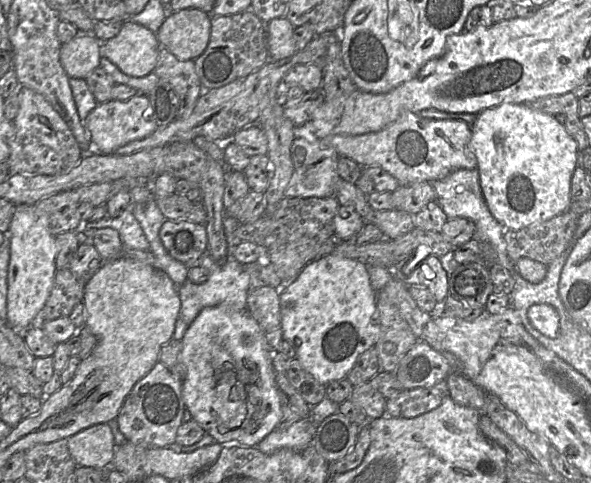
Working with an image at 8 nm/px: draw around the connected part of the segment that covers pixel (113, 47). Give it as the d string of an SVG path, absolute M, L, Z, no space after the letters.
M131 20L123 22L120 32L115 37L98 41L101 56L108 58L131 77L144 77L152 73L156 67L159 50L162 48L154 32Z

